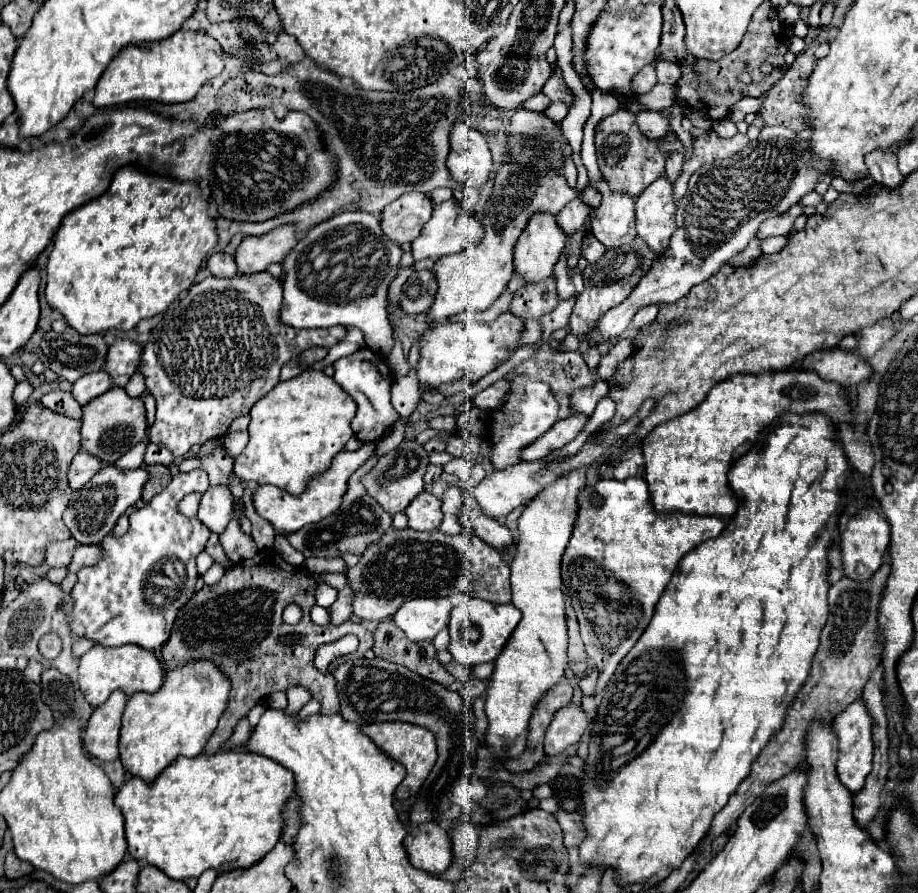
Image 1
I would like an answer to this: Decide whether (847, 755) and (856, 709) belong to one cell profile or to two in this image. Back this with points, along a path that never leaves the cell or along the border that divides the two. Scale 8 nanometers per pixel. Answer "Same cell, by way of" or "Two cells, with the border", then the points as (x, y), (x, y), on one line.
Same cell, by way of (850, 756), (864, 736)

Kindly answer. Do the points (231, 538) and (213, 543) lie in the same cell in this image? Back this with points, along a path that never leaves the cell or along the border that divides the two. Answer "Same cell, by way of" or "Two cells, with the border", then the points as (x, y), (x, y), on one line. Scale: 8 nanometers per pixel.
Two cells, with the border (219, 536), (220, 543), (222, 544), (224, 551), (227, 553), (227, 556), (233, 561), (234, 565)

